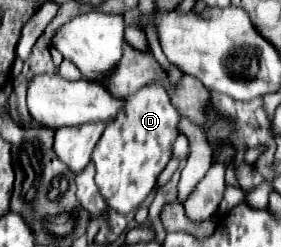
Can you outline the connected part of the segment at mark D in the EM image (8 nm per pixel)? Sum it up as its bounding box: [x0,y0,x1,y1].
[92,84,180,214]

